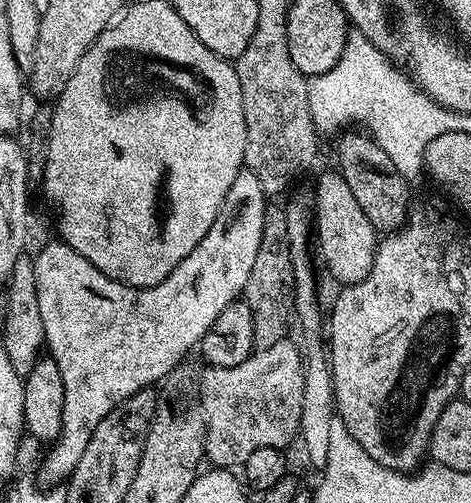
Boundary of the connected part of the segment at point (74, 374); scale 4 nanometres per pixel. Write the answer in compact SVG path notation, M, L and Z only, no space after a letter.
M247 169L240 171L238 177L234 177L234 185L230 185L230 190L226 193L226 201L222 201L220 216L216 218L214 225L210 225L210 233L206 233L206 237L202 237L202 241L198 241L198 245L194 245L194 253L190 253L190 257L186 257L182 261L182 265L178 265L178 269L174 269L174 273L170 273L170 277L166 277L166 281L162 281L153 287L128 287L125 283L119 283L116 279L106 277L94 265L90 265L90 261L86 261L86 257L82 257L74 249L70 249L70 245L66 245L63 241L48 243L40 252L35 252L32 264L34 265L34 281L38 293L40 324L44 330L47 354L58 365L58 373L62 373L62 385L64 386L62 429L60 436L56 438L56 442L47 448L48 456L40 465L41 480L39 479L39 482L41 484L60 485L67 481L74 473L94 429L98 429L98 421L102 421L102 417L106 417L106 413L110 413L118 404L126 401L126 397L151 388L163 381L177 365L185 362L191 356L188 355L191 351L193 354L199 348L200 339L206 333L206 329L210 329L210 325L214 325L214 321L218 321L218 313L222 313L222 309L226 309L226 305L230 305L230 301L243 296L244 286L250 277L250 269L254 269L254 257L258 257L258 245L262 245L264 217L269 206L269 200L262 189L262 181L258 181L258 177L254 177L252 171Z

